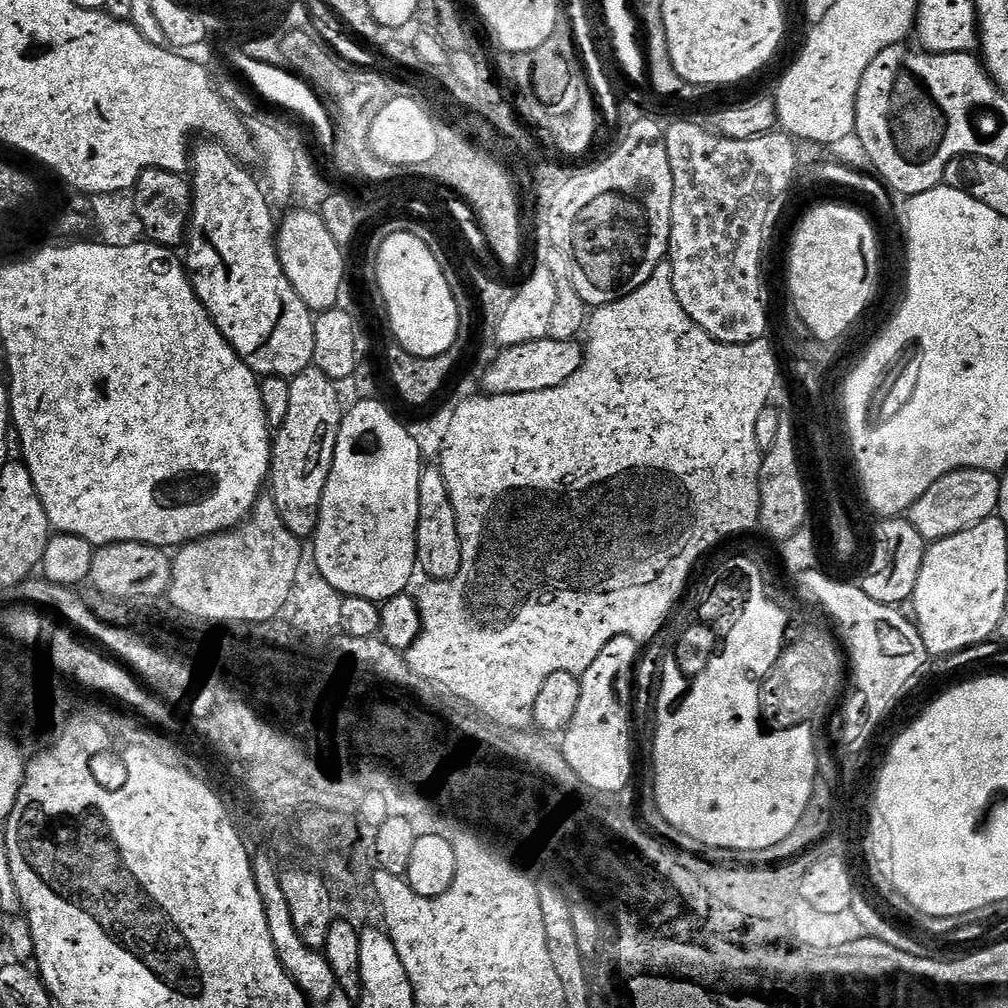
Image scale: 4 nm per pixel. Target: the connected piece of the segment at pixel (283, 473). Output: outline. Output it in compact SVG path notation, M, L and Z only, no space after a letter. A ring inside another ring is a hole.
M315 366L302 370L290 380L290 410L286 413L286 422L275 429L272 442L272 470L270 473L270 495L282 514L282 522L290 534L301 538L312 538L316 535L322 494L330 478L334 462L334 450L338 442L340 423L344 421L345 405L340 405L340 392L337 381L331 380L322 370Z

